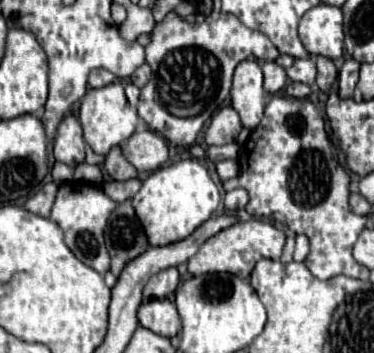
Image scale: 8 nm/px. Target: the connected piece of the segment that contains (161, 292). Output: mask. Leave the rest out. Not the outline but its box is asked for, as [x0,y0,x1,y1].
[143,267,179,301]

